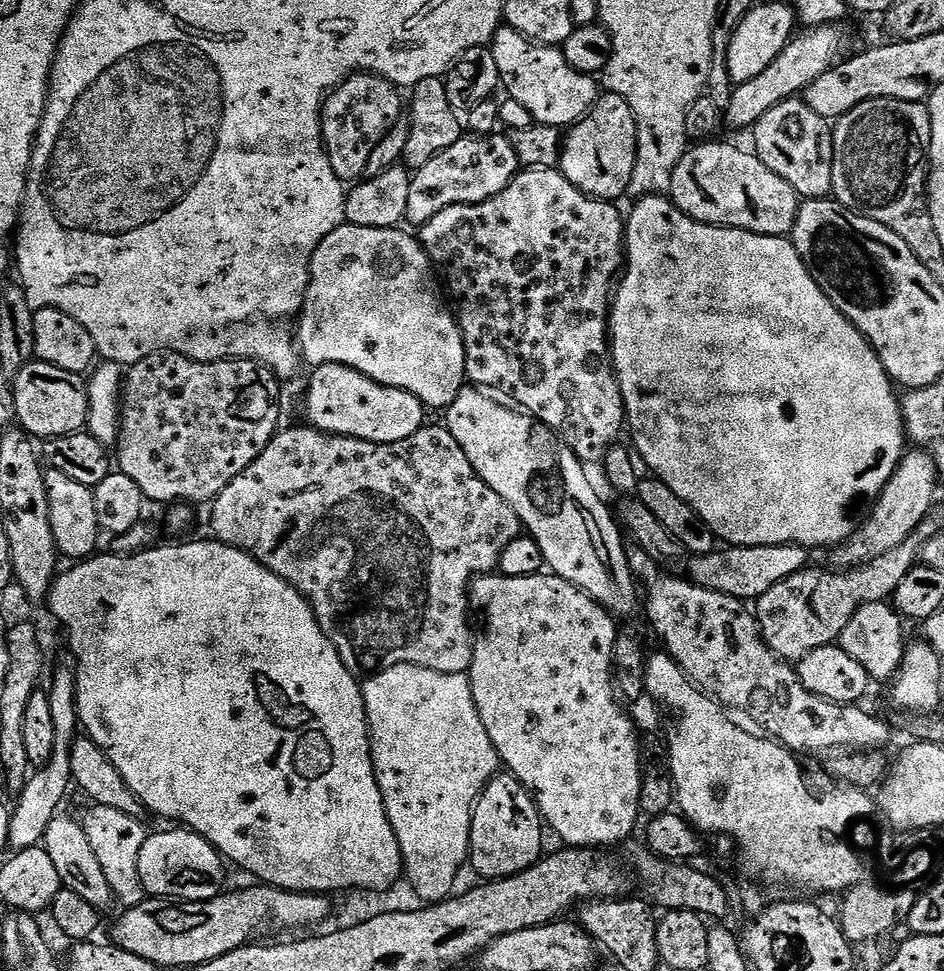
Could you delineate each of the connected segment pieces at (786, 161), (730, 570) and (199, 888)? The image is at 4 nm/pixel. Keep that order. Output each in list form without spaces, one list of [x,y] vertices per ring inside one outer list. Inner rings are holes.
[[[803,99],[784,100],[778,106],[762,114],[754,126],[756,132],[755,155],[778,178],[790,182],[797,197],[819,200],[832,191],[832,134],[829,121],[823,120]]]
[[[800,544],[746,546],[745,548],[724,546],[721,549],[721,552],[713,550],[706,553],[705,556],[692,556],[690,560],[690,568],[692,564],[691,579],[699,584],[701,588],[709,588],[715,592],[726,594],[730,598],[738,598],[745,602],[759,600],[762,594],[766,594],[766,590],[770,590],[770,586],[778,586],[778,582],[790,578],[790,574],[800,572],[804,568],[809,567],[810,564],[810,560],[808,560],[808,556],[810,556],[809,549],[802,547]]]
[[[172,826],[169,832],[156,832],[147,837],[138,854],[138,874],[145,893],[152,898],[177,902],[212,900],[225,891],[226,861],[206,838],[184,826]]]

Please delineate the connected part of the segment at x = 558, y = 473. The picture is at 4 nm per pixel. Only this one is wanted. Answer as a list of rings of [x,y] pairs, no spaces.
[[[466,386],[458,394],[458,398],[454,398],[454,402],[446,410],[446,416],[448,416],[448,421],[446,421],[448,433],[456,439],[458,446],[462,446],[462,454],[466,454],[466,458],[470,458],[470,466],[474,466],[478,478],[482,478],[482,482],[486,482],[486,486],[490,486],[490,490],[494,490],[494,494],[498,494],[502,497],[502,499],[512,507],[514,514],[518,514],[523,531],[527,533],[531,539],[535,540],[536,545],[542,550],[545,565],[547,565],[555,575],[562,577],[563,580],[570,582],[576,588],[582,589],[583,592],[587,593],[593,600],[598,601],[614,616],[620,617],[632,613],[638,604],[638,586],[628,570],[626,543],[624,544],[623,538],[620,537],[620,528],[612,521],[612,512],[604,505],[603,498],[596,493],[596,488],[592,485],[591,478],[588,477],[589,469],[568,449],[567,444],[556,435],[555,431],[546,427],[540,420],[532,419],[531,416],[525,414],[523,411],[517,410],[515,407],[509,406],[499,399],[485,394],[481,389],[475,386]]]

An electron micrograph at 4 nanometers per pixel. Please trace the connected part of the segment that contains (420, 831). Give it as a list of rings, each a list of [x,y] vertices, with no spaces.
[[[399,664],[393,668],[387,668],[385,672],[378,672],[375,676],[369,676],[363,681],[362,691],[364,705],[366,706],[366,718],[368,719],[368,739],[372,742],[372,765],[376,771],[376,781],[380,787],[380,793],[386,806],[386,814],[390,818],[390,826],[394,826],[394,834],[398,838],[400,853],[404,859],[403,875],[408,876],[416,896],[425,905],[431,906],[447,901],[453,895],[452,887],[456,884],[456,875],[460,867],[469,863],[468,843],[470,842],[470,826],[472,825],[472,809],[475,808],[481,792],[484,791],[489,780],[497,775],[501,767],[500,755],[490,742],[490,734],[486,734],[486,726],[482,726],[482,718],[478,718],[478,710],[474,706],[472,687],[464,674],[442,674],[429,668],[415,668],[412,664]]]

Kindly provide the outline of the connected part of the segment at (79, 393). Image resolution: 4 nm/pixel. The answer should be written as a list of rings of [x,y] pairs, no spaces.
[[[33,359],[15,373],[11,385],[16,407],[15,419],[18,424],[20,420],[19,427],[29,437],[43,442],[85,431],[88,423],[88,386],[81,373],[58,370],[58,366]]]

